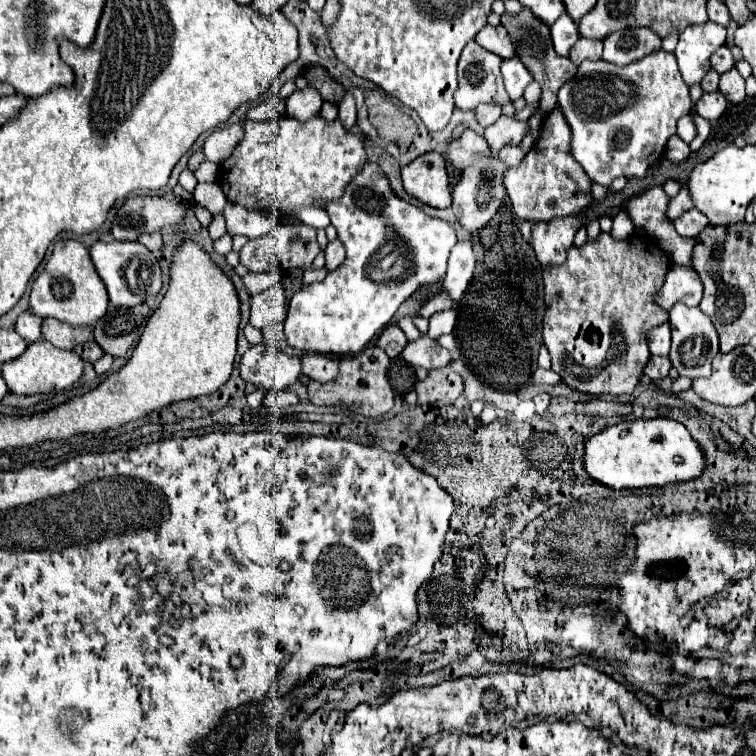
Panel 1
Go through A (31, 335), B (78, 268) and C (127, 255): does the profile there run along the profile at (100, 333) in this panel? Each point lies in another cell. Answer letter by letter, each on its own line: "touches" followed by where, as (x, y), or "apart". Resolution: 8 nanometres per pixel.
A: apart
B: touches (102, 317)
C: touches (128, 307)

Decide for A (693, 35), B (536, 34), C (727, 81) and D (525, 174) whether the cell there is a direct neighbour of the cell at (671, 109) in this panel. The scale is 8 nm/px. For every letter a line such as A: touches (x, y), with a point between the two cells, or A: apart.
A: touches (679, 71)
B: touches (564, 85)
C: apart
D: touches (571, 142)

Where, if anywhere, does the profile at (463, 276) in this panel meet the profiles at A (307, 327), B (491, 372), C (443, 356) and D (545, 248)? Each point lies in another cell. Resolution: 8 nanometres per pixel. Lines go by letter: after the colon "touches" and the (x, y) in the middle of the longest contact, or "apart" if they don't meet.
A: touches (446, 262)
B: touches (473, 272)
C: apart
D: apart

